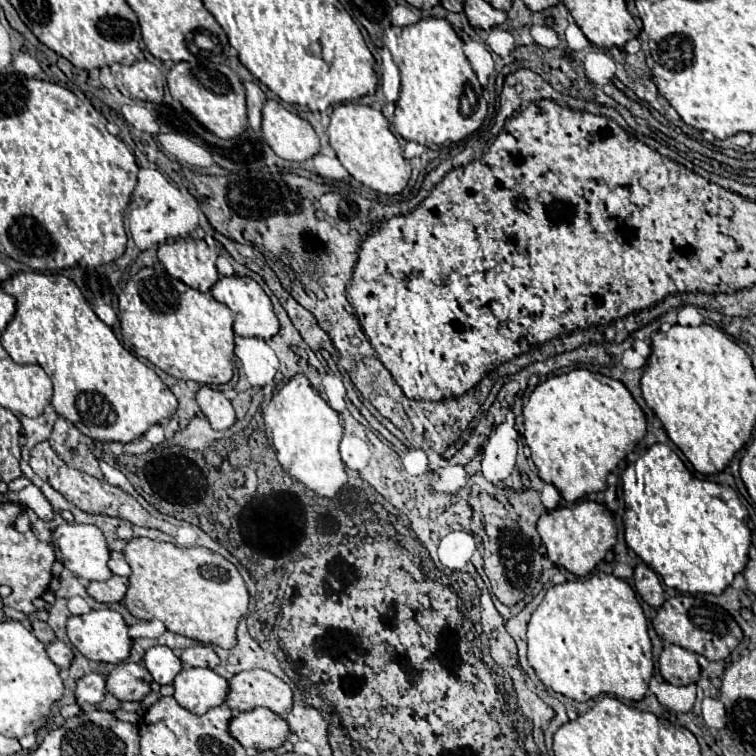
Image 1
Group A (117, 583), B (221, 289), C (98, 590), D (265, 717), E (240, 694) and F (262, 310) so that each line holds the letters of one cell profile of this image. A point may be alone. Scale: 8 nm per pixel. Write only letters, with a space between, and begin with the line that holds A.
A C
B F
D
E

